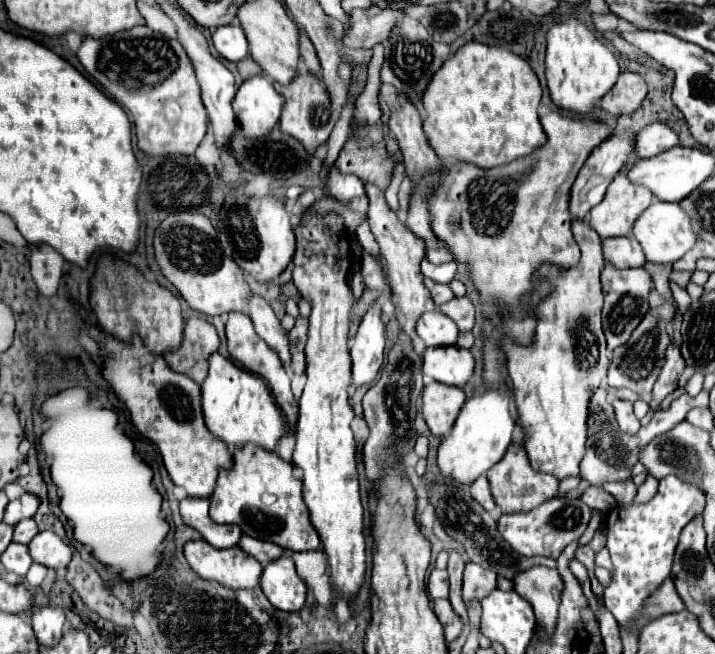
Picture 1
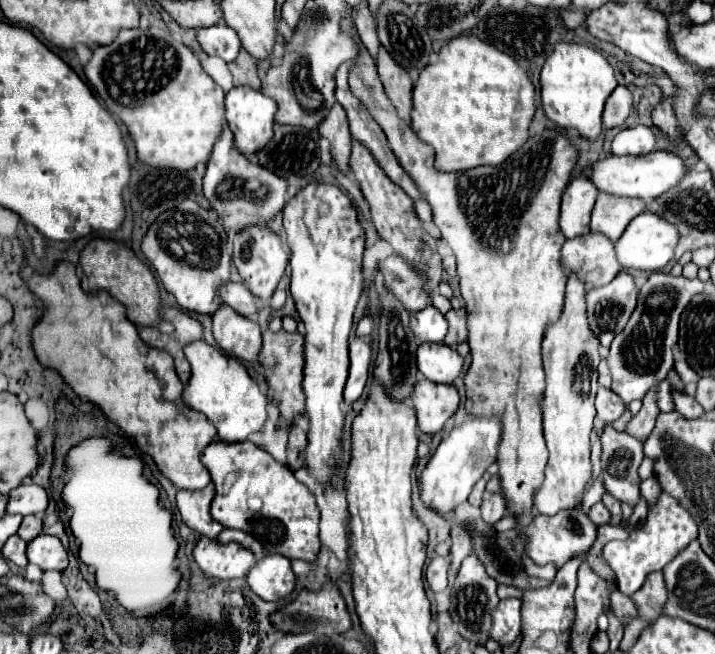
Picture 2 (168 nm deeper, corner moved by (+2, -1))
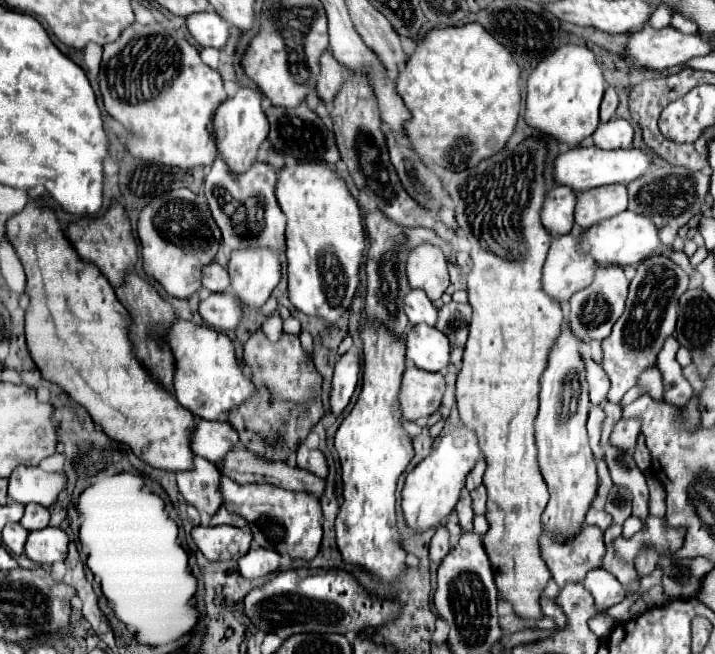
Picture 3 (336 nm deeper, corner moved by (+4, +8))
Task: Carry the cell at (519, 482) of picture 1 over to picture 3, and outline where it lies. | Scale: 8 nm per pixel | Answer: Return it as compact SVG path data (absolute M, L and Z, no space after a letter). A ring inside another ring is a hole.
M485 485L473 489L473 491L471 491L471 499L473 499L473 511L475 511L477 515L485 515L485 501L487 501Z

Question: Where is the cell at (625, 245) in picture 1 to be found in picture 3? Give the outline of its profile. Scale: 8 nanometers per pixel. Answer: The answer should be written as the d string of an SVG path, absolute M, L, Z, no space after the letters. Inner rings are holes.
M571 233L563 235L551 243L543 267L543 291L557 303L565 303L573 293L591 285L595 265L589 255L577 253Z

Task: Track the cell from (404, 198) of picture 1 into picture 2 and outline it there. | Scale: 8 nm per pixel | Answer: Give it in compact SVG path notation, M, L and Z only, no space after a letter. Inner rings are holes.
M415 200L415 212L417 212L417 218L421 220L421 224L423 224L423 228L427 230L427 233L437 238L439 232L435 228L433 220L431 220L431 208L429 208L429 204L425 200Z

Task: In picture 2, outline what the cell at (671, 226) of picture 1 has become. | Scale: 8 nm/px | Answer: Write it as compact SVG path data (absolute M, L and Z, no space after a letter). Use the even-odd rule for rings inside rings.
M643 212L629 224L629 228L623 232L619 242L615 242L615 252L623 268L633 268L633 270L647 270L647 272L657 272L667 266L667 262L673 260L675 248L679 244L679 232L675 224L669 224L663 216L657 216L653 212Z

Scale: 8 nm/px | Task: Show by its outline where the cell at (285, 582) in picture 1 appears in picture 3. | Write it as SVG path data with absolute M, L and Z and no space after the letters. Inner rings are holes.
M253 547L251 551L247 551L247 555L243 555L243 559L239 559L239 571L247 579L269 577L277 573L279 561L281 561L281 555L275 553L273 549Z

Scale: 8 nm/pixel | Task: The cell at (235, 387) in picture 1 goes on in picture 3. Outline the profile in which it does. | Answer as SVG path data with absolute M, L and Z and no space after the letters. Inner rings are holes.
M175 319L175 327L167 331L167 343L171 343L171 351L175 351L175 399L191 413L217 421L255 393L251 379L245 377L237 365L233 343L225 333L195 325L193 321Z

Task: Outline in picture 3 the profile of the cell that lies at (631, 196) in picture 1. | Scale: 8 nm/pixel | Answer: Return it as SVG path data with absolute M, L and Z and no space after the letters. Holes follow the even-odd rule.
M621 183L583 191L577 195L577 199L579 203L575 205L575 225L581 229L589 229L597 221L625 211L629 203L627 189Z

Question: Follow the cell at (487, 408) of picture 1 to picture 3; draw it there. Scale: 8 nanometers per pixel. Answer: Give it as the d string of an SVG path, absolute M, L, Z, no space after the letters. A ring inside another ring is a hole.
M459 427L453 433L445 435L441 443L433 449L429 457L425 457L405 479L401 491L401 509L405 517L405 525L413 533L423 533L441 523L457 505L459 491L463 487L465 475L471 471L479 457L481 449L477 445L477 437L471 429Z

